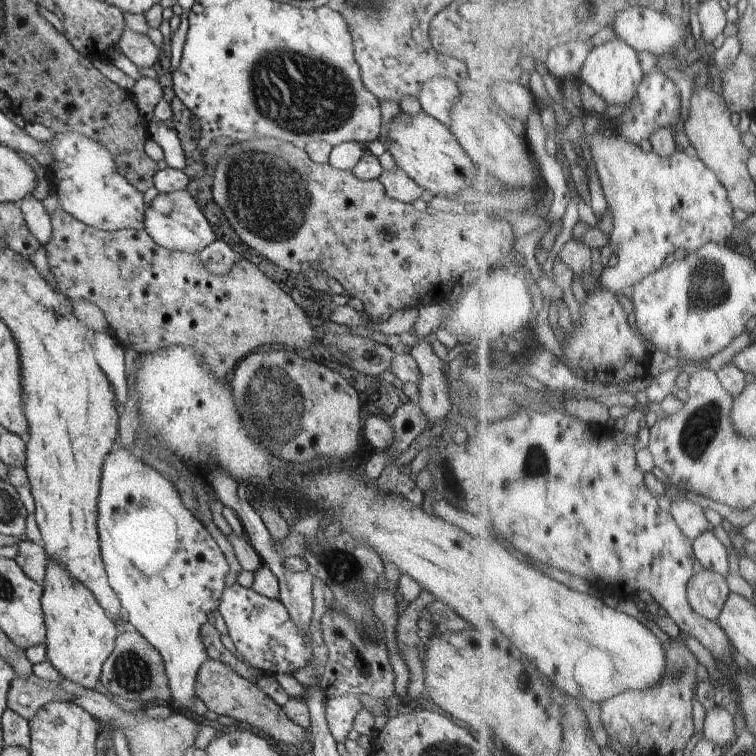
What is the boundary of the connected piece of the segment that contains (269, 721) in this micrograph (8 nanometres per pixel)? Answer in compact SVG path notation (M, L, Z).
M210 658L203 662L200 670L198 670L194 688L197 697L212 712L216 712L218 715L230 716L238 722L250 724L251 728L258 728L260 732L272 736L278 742L283 742L287 746L295 746L301 754L312 752L313 744L310 741L308 730L292 722L286 716L286 713L282 711L281 706L274 703L268 695L262 692L256 682L246 680L224 662Z

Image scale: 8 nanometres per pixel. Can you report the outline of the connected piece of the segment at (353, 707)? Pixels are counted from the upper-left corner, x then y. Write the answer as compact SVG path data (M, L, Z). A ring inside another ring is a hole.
M339 695L326 700L327 724L336 743L345 743L355 719L363 710L362 702L356 695Z

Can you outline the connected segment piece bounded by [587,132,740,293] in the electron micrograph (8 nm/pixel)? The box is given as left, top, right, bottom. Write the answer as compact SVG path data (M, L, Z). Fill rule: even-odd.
M621 132L612 134L611 138L606 134L587 137L590 139L597 171L615 220L611 248L618 255L619 264L602 272L606 289L620 293L629 286L636 288L647 277L660 271L666 264L666 258L676 250L682 248L688 254L696 253L713 241L726 245L728 238L734 237L734 232L740 224L736 222L737 209L730 190L724 185L719 174L701 157L688 156L688 152L684 151L677 151L676 154L666 157L655 150L646 152L642 146L621 136Z

